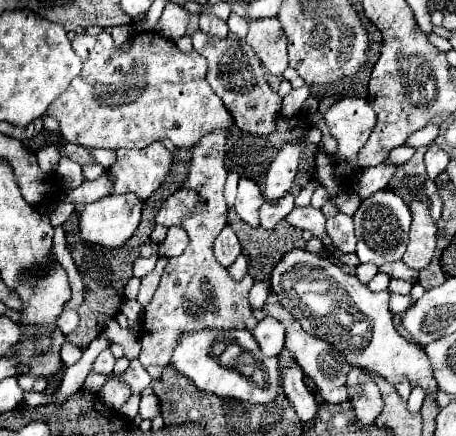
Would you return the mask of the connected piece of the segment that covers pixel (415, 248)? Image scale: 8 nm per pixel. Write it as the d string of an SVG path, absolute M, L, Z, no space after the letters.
M413 199L409 203L412 223L409 232L409 245L403 255L403 263L411 269L425 269L433 259L437 245L437 225L429 215L429 207Z

